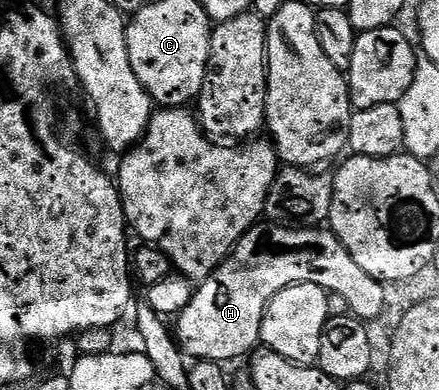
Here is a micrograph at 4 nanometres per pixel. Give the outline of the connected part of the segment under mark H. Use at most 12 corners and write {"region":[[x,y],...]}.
{"region":[[256,224],[177,315],[187,359],[259,345],[298,282],[384,312],[383,283],[333,230]]}

